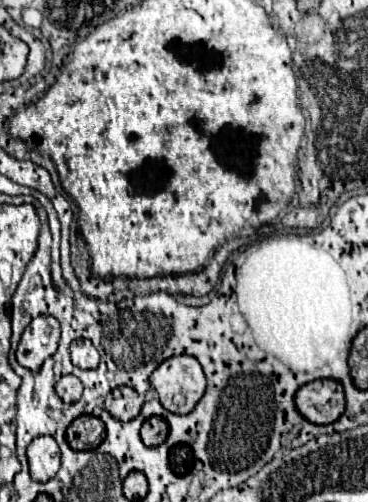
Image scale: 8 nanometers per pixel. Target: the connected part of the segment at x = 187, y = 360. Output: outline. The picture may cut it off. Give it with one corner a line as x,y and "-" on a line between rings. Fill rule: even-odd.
173,356
151,374
151,384
165,410
187,414
205,394
205,374
197,358

